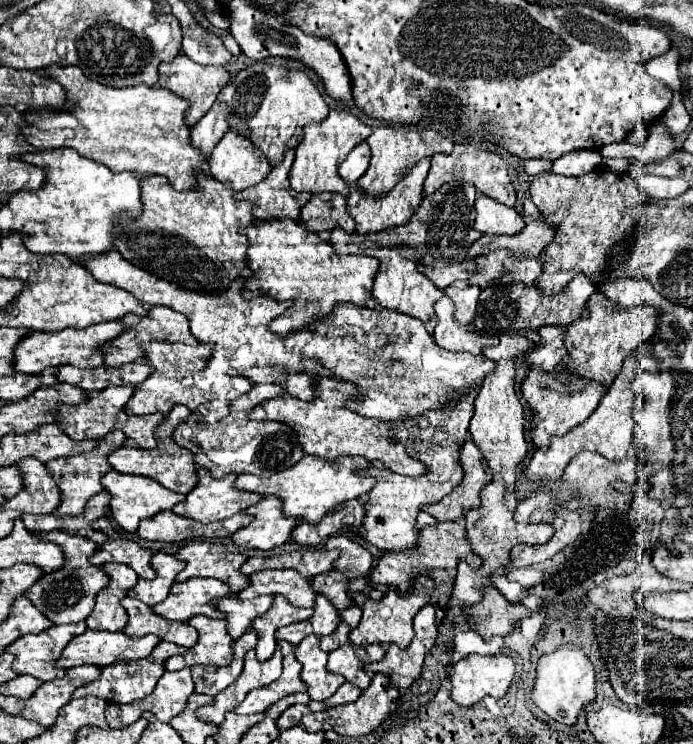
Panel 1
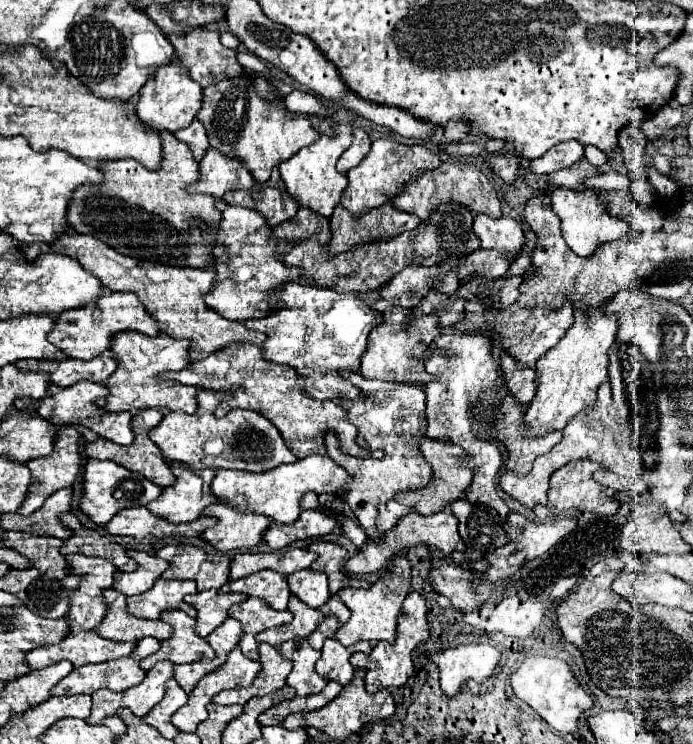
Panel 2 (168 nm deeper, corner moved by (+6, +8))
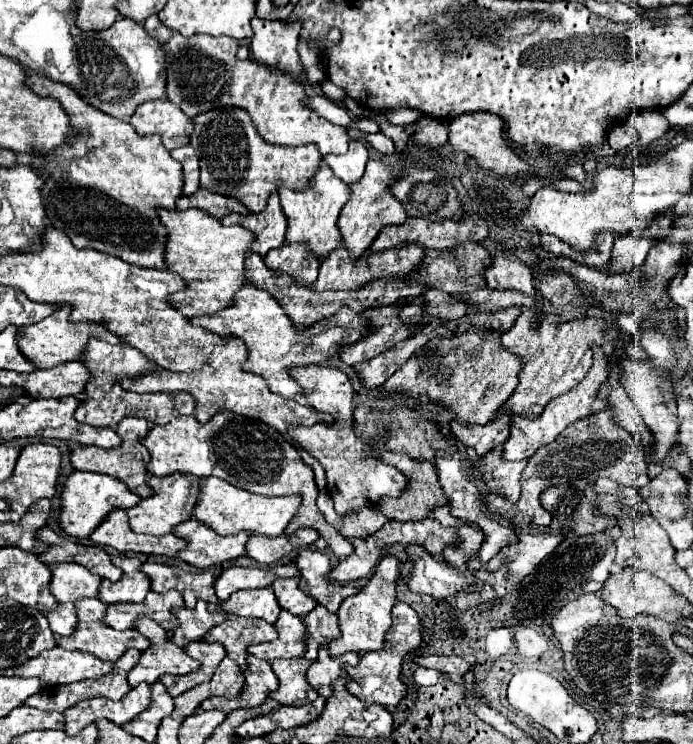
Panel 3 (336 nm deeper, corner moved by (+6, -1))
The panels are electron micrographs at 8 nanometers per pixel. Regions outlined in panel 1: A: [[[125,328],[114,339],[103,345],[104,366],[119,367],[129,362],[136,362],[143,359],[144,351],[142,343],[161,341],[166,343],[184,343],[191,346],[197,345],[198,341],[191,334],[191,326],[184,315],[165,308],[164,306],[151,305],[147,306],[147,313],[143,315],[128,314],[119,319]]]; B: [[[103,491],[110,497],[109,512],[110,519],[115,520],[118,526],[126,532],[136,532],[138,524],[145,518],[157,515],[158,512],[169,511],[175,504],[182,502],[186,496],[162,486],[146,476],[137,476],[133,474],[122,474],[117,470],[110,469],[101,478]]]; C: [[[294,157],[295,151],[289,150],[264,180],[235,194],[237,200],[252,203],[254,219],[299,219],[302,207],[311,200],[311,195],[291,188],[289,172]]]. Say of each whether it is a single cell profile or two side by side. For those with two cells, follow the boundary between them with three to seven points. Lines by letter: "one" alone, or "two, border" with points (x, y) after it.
A: one
B: one
C: one

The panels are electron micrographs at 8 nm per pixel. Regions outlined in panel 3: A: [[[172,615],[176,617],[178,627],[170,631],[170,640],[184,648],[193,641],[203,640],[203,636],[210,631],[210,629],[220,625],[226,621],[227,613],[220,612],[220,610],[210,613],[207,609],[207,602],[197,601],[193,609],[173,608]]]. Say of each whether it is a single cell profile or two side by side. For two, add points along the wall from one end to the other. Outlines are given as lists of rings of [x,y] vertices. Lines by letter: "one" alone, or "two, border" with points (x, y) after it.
A: one

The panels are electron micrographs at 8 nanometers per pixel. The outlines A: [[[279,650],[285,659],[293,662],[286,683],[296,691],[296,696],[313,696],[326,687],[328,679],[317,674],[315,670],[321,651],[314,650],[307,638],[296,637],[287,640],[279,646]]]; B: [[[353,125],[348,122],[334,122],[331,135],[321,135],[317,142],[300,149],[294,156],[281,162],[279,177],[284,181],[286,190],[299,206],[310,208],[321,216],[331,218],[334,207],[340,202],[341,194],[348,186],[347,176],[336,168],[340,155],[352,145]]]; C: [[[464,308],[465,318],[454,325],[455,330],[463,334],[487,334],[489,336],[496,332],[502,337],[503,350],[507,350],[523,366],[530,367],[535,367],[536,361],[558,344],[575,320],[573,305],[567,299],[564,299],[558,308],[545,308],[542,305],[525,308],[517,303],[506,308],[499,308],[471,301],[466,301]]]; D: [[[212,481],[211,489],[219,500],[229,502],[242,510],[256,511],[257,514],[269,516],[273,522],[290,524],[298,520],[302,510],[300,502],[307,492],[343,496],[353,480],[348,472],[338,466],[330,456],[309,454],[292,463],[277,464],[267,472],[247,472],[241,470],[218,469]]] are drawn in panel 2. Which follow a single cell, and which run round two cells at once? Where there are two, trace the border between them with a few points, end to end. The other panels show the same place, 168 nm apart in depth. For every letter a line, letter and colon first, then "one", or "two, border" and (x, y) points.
A: one
B: one
C: one
D: one

